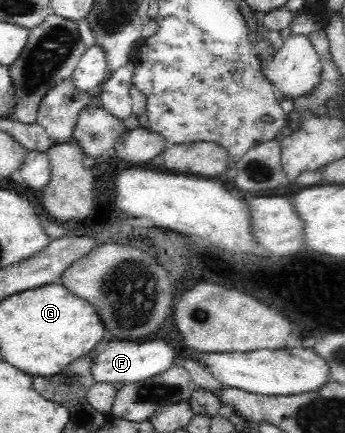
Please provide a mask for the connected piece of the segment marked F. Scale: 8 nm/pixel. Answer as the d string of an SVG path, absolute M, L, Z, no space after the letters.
M149 338L148 340L136 341L108 341L108 347L91 359L91 375L96 384L132 384L140 380L146 380L172 367L172 360L177 355L172 346L162 340Z

